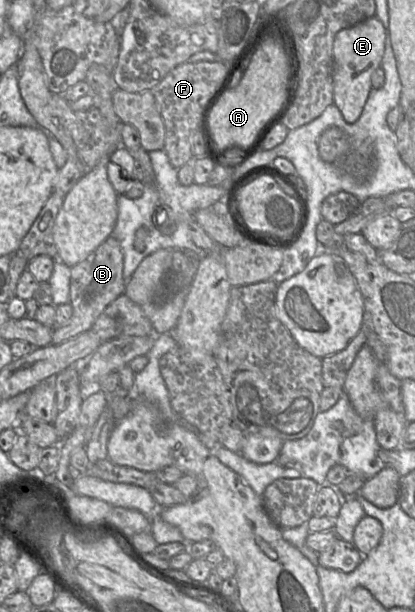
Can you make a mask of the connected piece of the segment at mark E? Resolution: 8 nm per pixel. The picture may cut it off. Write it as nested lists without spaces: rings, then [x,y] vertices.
[[[376,16],[342,29],[335,35],[333,42],[333,97],[334,104],[347,123],[355,123],[360,118],[372,89],[372,74],[381,67],[384,51],[385,29]]]

